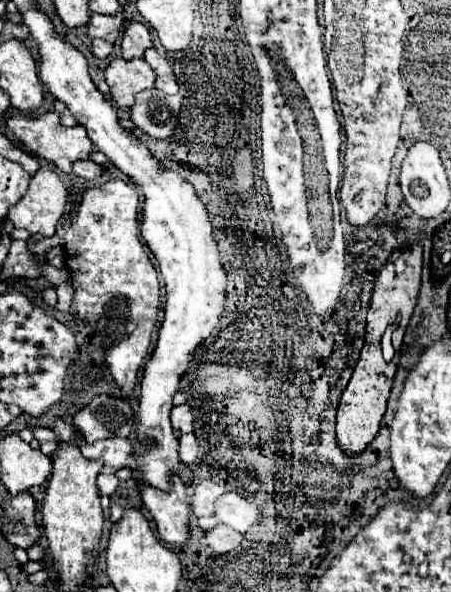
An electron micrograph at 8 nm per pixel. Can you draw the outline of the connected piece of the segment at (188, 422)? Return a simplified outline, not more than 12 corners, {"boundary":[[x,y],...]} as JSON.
{"boundary":[[190,405],[172,409],[172,427],[178,437],[194,429]]}

